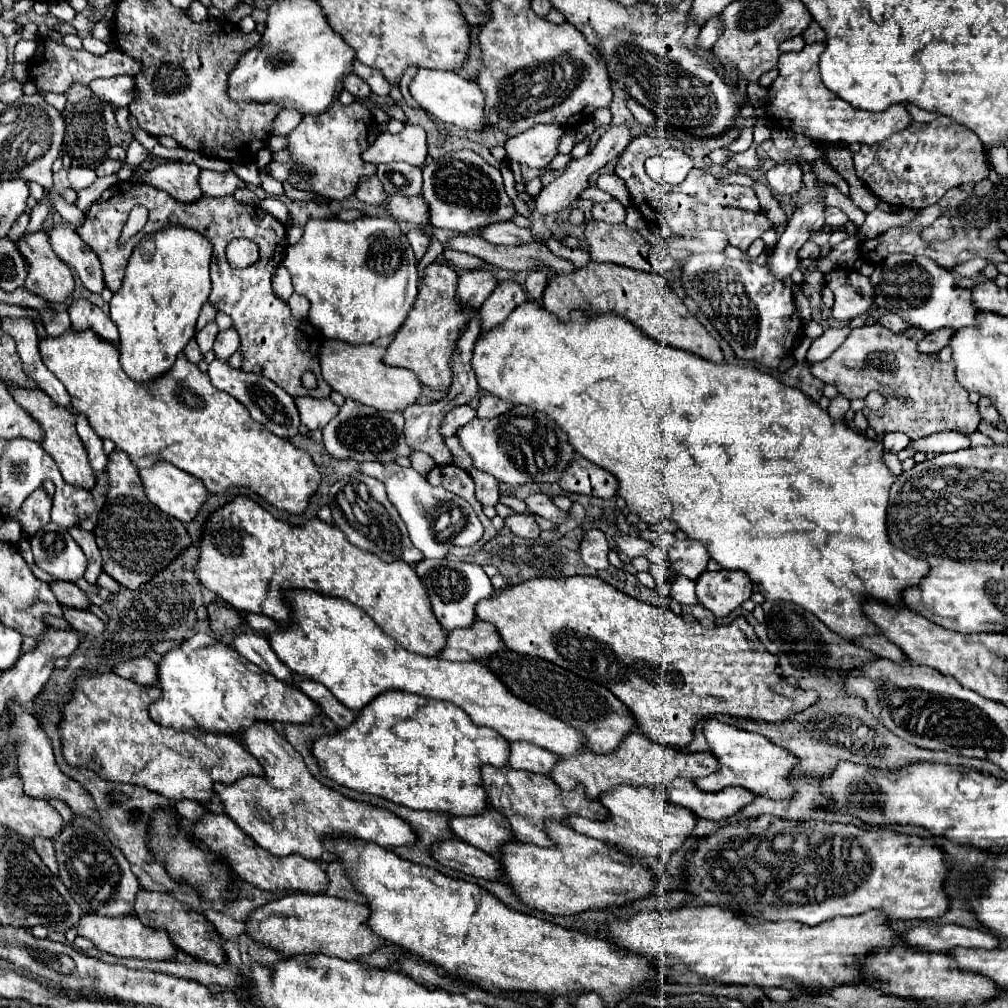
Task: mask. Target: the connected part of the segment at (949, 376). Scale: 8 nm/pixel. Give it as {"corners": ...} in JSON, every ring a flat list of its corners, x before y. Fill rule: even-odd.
{"corners":[[882,324,860,326,850,332,836,352,818,364,812,364,810,370,812,376,824,384,836,386,848,400,864,400,868,392,880,392,886,400,886,410,864,410,868,424,880,436,888,432,904,432,910,440,918,440,944,430,960,434,976,432,982,420,978,414,978,404,970,402,968,392,958,384,954,362,940,362,936,354,920,352,918,342,922,338,922,330,894,334]]}

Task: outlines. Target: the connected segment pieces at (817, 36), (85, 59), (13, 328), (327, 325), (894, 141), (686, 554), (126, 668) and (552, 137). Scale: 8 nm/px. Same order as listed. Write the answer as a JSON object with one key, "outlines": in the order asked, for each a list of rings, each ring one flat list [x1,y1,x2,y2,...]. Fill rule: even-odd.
{"outlines":[[[812,22,806,30,804,30,804,42,806,44,814,44,814,42,820,42,820,40,824,40,826,38,826,32,818,26,818,22]],[[48,38,48,54,46,54,44,42,40,42,32,62,38,62,38,74,32,74,32,80,40,92,66,92,74,82,86,82,88,84,96,78,112,78,112,76,120,76,120,74,134,76,142,70,142,62,138,62,136,58,132,58,120,50,108,50,102,56,94,56,86,50,68,48,68,46,56,42,52,38]],[[2,320,2,330,6,330,18,346,18,356,24,364,26,374,60,406,70,408,70,394,66,392,64,384,44,366,38,350,38,334,32,320]],[[364,216,352,222,342,222,336,218,310,220,300,242,296,246,288,246,284,262,292,274,294,290,310,300,308,320,326,338,336,338,348,344,372,344,382,336,398,332,418,296,416,258,406,236,392,218]],[[938,116,930,122,930,126,912,122,906,130,886,138,886,142,862,146,860,152,854,154,854,166,858,178,866,182,872,194,896,208,932,206,950,188,966,182,982,182,990,172,986,148,978,136,970,134,964,126,950,122,946,116]],[[644,530,640,534,642,538,650,540,650,542,656,542,660,544,668,556,670,556,670,562,674,566,674,570,690,580,696,580,708,566,708,560,710,560,710,554,706,550,704,544,700,544,698,540,676,540,672,534,658,534,654,530]],[[134,658,130,662,122,662,122,666,116,666,114,672,122,678,134,680,142,686,156,686,158,684,158,664,154,664,148,658]],[[556,124,532,126,506,142,506,156,508,160,526,164,530,168,548,168,552,158,558,154,560,138,566,132,566,126]]]}

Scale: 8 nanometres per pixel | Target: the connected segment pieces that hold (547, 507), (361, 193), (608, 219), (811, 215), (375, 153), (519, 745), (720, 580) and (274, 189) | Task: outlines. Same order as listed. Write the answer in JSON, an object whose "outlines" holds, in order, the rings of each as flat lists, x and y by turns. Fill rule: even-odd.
{"outlines":[[[532,494,526,500,526,504,528,504,528,508,530,508,532,514,538,514,542,518,548,518,548,520,552,520,558,526,562,522,566,522,566,518,568,518,568,512,560,510,558,506,554,506,554,502,550,500,550,496,546,496,546,494]],[[370,176,370,178,362,178,362,182,356,190,356,198,366,204,372,204,372,206,386,206,388,194,384,192,380,180,376,176]],[[612,200,608,204,594,204,592,216,594,220,602,220,606,224,620,224,626,218,626,208,618,200]],[[814,198,794,210,774,252,768,256,768,268,778,280,784,280,798,268,798,250,810,240,810,234,824,226,824,210,822,198]],[[406,124,400,134,380,134,378,140,362,154,366,162,408,162,422,166,426,162,426,132,420,126]],[[512,742,510,752,510,766,514,770,526,770,542,776,550,776,554,764,558,762,558,756,552,752,546,752,546,748,528,744,528,742]],[[742,570,704,572,696,580,696,594,704,608,716,616,728,616,734,608,746,602,754,592,754,584]],[[259,170,259,176,261,178,261,187,266,190,268,194,274,196,281,196,284,194,281,182,273,179,262,170]]]}

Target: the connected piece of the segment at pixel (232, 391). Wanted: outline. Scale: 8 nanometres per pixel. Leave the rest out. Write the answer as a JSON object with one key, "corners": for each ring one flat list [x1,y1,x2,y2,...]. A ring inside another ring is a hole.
{"corners":[[218,358,208,366,208,376,218,390,222,390,222,392,234,396,238,402,242,402,250,410,250,416,256,422,264,424,270,432,274,432,282,438,292,438,292,436,300,434,300,416,298,416,294,398,286,390,276,386,272,380,268,380,260,374,248,374,242,370,234,370,228,366,228,362,222,362]]}

